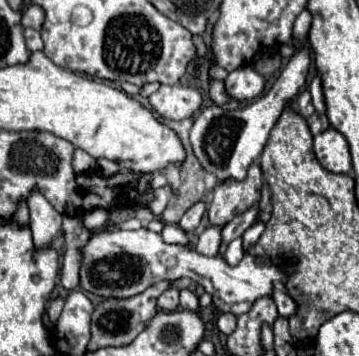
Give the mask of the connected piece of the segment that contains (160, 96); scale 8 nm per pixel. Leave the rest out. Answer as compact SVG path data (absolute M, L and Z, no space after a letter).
M161 85L161 89L153 93L149 101L161 117L173 121L191 119L203 103L199 91L187 85Z

